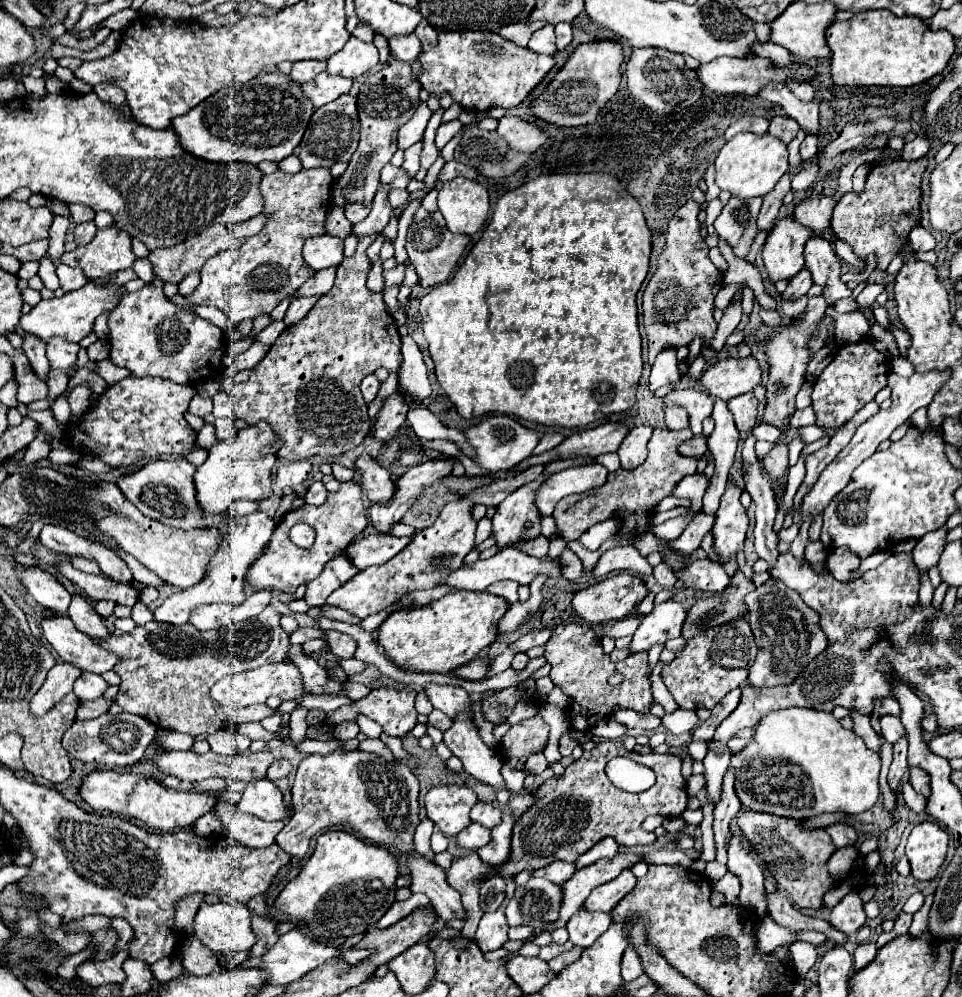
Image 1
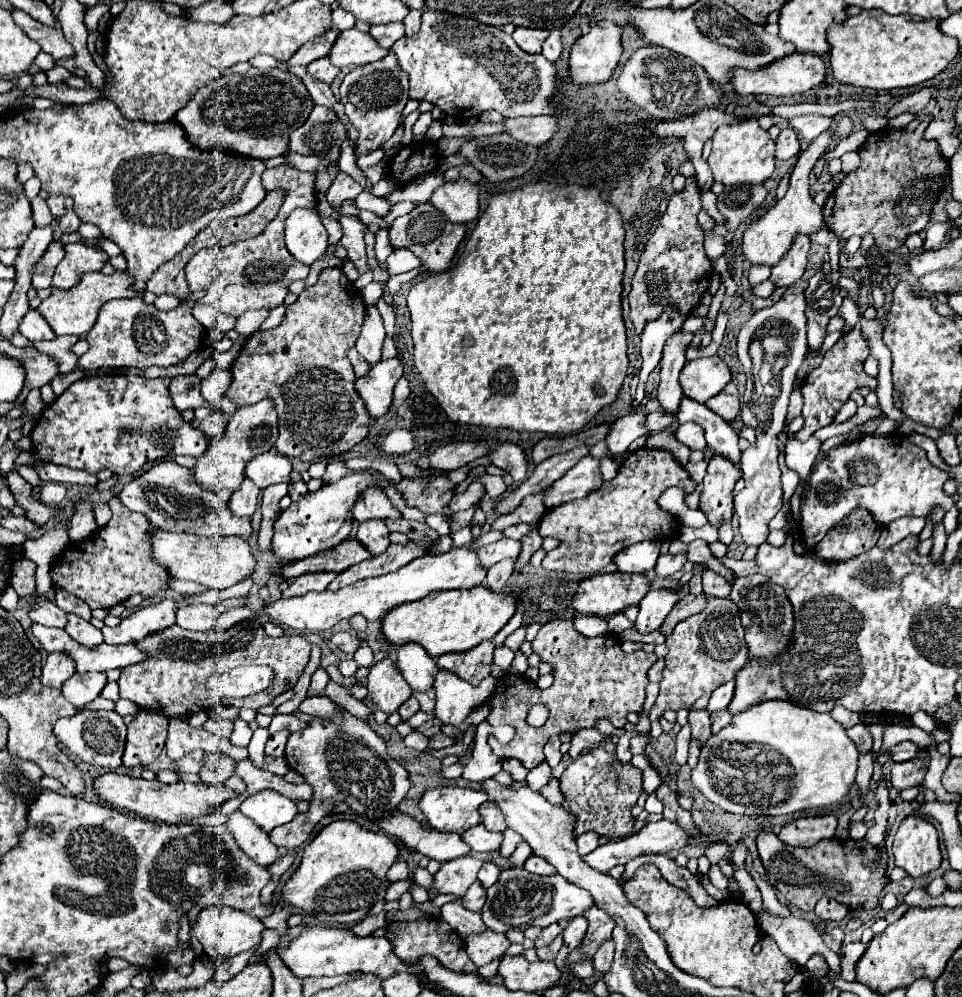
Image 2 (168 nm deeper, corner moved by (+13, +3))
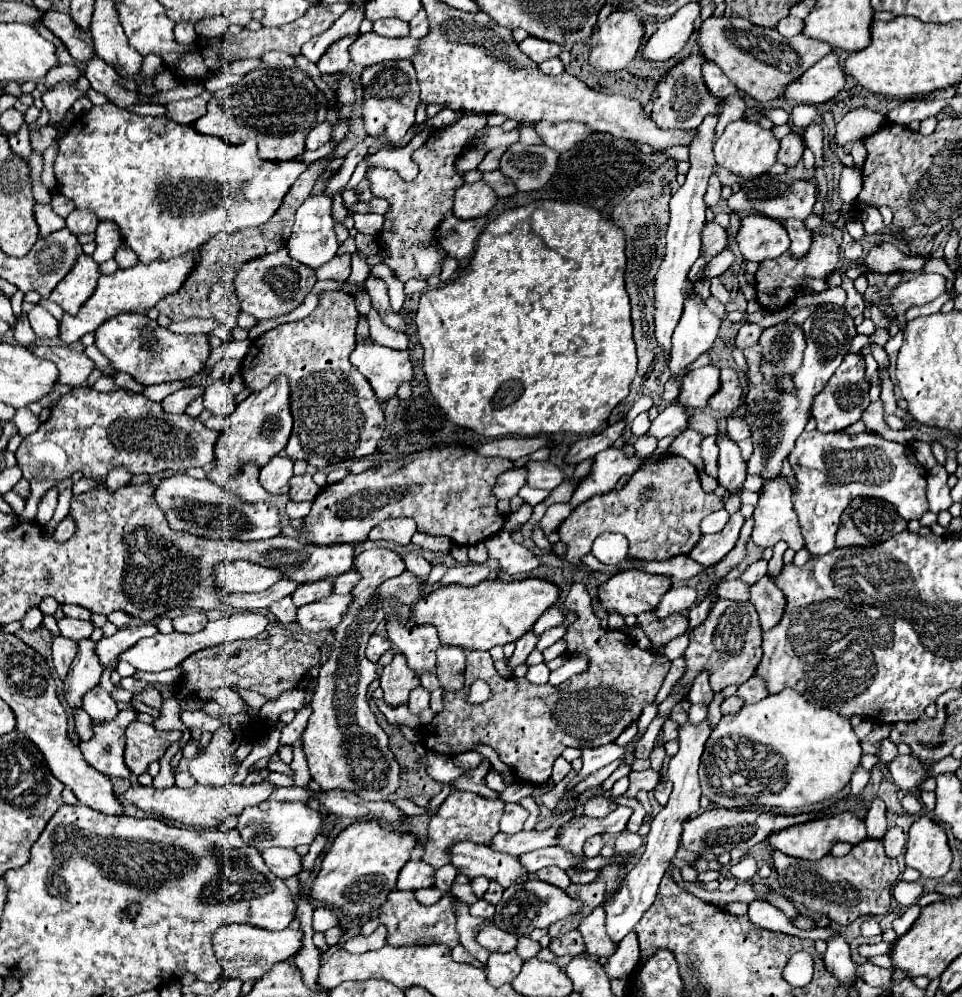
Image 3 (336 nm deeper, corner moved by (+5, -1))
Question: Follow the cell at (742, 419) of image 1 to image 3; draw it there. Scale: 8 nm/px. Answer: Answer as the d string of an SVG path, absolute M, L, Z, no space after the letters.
M720 367L720 389L708 399L708 405L718 415L728 417L740 405L740 399L742 399L742 385L738 379L738 371L732 367Z

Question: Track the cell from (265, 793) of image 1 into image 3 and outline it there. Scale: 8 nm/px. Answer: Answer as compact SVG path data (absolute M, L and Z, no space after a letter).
M264 801L260 805L254 805L252 809L244 809L238 817L238 833L244 839L246 845L264 851L266 847L288 847L294 849L298 845L310 845L322 827L324 815L320 811L310 809L302 801Z

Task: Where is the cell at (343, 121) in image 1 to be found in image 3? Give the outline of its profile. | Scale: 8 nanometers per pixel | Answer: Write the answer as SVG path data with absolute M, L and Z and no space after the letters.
M322 123L316 129L312 129L310 135L306 137L306 149L308 151L316 151L324 143L328 143L330 141L330 131L332 131L332 125L330 123Z

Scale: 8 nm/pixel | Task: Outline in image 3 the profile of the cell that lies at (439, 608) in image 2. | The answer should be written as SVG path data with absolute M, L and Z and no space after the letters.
M528 577L522 581L482 581L474 587L448 585L438 587L428 597L420 599L412 607L412 617L416 625L434 625L438 629L438 637L444 645L458 645L466 651L478 649L488 651L494 645L506 645L520 639L538 617L552 607L560 597L560 589L538 577Z

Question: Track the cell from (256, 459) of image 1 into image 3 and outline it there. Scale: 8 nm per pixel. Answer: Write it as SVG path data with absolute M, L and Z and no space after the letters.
M278 375L266 389L250 393L234 413L228 417L228 429L220 433L216 442L215 467L222 475L232 475L240 469L242 463L254 461L264 467L274 455L278 455L290 437L292 431L292 413L290 413L290 385L288 377Z

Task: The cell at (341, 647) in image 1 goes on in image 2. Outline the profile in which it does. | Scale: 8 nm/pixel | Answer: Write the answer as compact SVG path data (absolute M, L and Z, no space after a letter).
M332 633L330 643L344 653L354 653L358 649L358 639L352 633Z

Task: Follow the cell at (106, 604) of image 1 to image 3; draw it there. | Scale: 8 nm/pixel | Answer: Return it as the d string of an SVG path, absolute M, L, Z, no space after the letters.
M64 605L64 607L62 607L62 611L64 611L64 615L66 615L66 617L84 619L84 621L88 621L88 619L90 619L90 615L92 615L88 609L84 609L84 607L76 607L76 605Z

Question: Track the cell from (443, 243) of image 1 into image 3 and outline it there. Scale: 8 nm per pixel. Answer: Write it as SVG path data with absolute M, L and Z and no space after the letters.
M446 215L438 229L438 245L444 249L448 257L464 259L474 251L474 241L488 223L486 217L464 221L454 215Z

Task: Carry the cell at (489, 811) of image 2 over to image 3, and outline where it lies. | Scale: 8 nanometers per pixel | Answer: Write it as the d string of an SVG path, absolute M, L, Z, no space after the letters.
M508 803L504 809L504 817L500 821L500 831L504 833L520 833L524 821L528 819L528 811L520 803Z

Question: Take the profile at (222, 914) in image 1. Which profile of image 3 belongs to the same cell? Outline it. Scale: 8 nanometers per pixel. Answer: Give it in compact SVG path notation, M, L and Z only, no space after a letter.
M246 923L222 925L214 935L214 953L222 967L222 975L234 977L240 981L260 981L260 977L272 969L274 963L286 961L302 949L302 931L284 929L284 931L266 931Z

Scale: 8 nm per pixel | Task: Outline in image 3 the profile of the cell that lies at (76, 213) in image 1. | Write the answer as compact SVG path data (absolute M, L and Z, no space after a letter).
M52 193L52 201L50 201L54 213L58 213L60 217L68 217L76 207L70 199L66 199L62 193Z

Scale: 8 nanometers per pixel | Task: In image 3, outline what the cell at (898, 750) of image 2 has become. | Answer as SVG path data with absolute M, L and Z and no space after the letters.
M884 739L884 741L880 741L880 749L878 749L878 753L876 753L876 757L880 759L880 761L892 761L894 757L898 755L898 749L896 749L896 745L890 741L890 739Z

